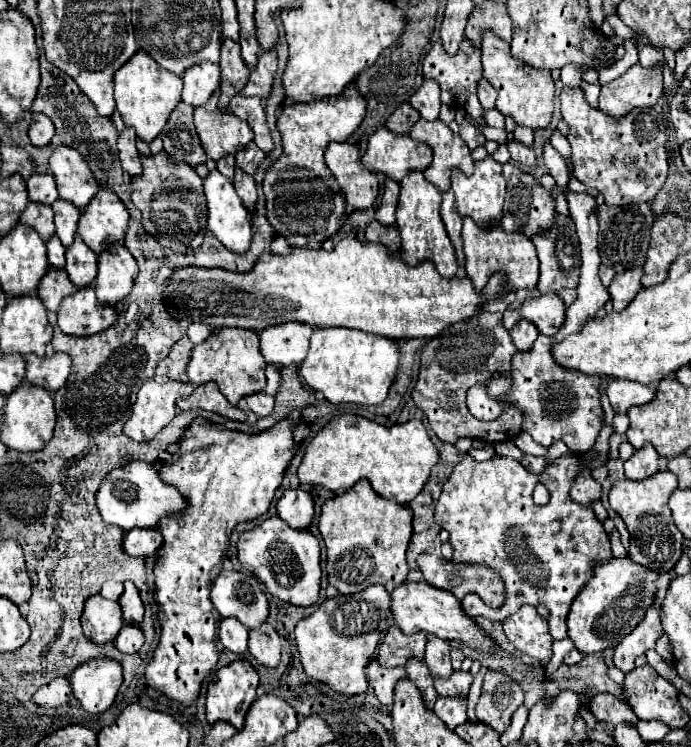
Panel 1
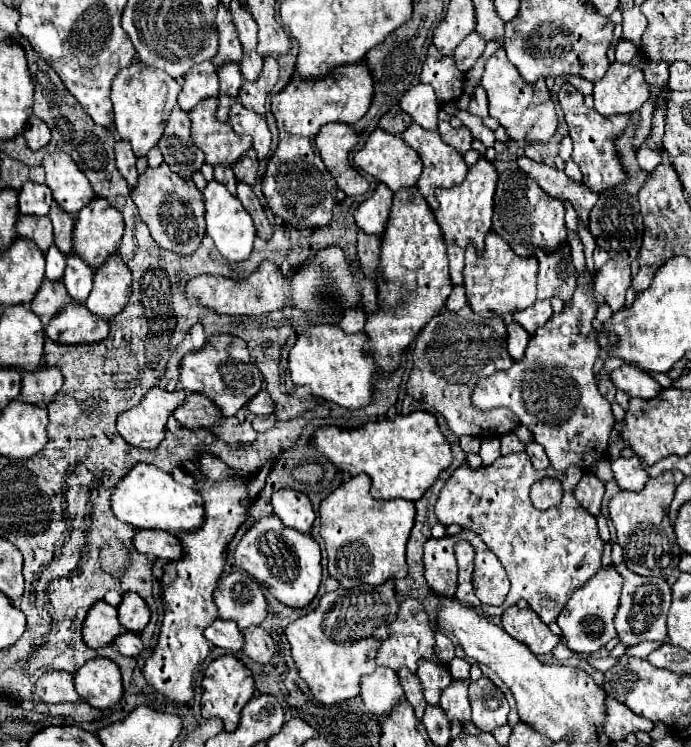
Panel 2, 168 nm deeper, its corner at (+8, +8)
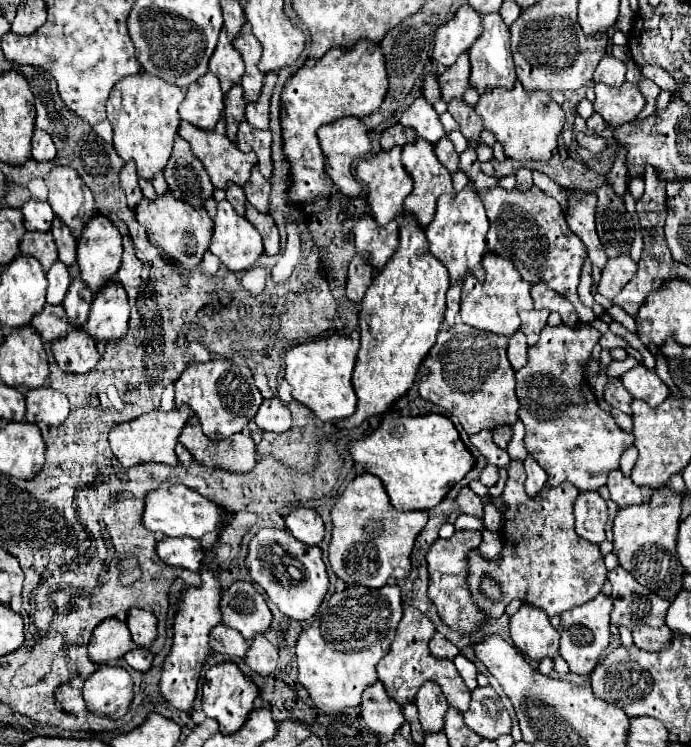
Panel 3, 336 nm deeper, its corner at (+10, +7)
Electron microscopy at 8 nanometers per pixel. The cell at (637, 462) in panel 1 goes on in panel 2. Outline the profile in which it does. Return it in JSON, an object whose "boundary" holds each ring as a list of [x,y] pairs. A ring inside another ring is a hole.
{"boundary":[[[637,456],[633,458],[617,458],[611,462],[611,470],[615,474],[615,480],[621,490],[631,490],[639,492],[647,484],[649,476],[641,468],[641,460]]]}

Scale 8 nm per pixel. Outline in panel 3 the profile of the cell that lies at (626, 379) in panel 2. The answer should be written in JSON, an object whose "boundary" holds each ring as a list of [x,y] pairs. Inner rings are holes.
{"boundary":[[[635,365],[631,371],[623,373],[619,379],[635,399],[643,399],[649,407],[657,407],[671,393],[669,387],[657,377],[657,373],[645,369],[643,365]]]}

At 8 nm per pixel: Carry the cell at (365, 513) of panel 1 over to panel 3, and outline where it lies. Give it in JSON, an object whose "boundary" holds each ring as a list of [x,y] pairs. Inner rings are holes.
{"boundary":[[[363,473],[347,485],[331,509],[331,521],[333,531],[329,543],[329,563],[333,573],[347,585],[383,587],[389,581],[409,575],[409,555],[415,537],[427,523],[427,513],[393,509],[381,480]]]}

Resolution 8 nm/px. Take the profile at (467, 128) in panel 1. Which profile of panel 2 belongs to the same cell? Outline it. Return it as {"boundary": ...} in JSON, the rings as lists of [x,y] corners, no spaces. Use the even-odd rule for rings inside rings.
{"boundary":[[[463,128],[463,130],[451,130],[451,132],[447,132],[445,136],[441,136],[441,140],[445,142],[445,144],[449,144],[449,146],[453,146],[457,152],[461,152],[461,154],[465,154],[467,150],[471,150],[471,132],[467,130],[467,128]]]}

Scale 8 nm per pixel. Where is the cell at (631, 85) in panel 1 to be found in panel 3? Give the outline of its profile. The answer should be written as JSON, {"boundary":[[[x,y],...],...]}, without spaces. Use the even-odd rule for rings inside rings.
{"boundary":[[[625,81],[621,87],[609,87],[605,83],[595,83],[595,111],[613,127],[629,123],[645,107],[645,97],[641,91]]]}

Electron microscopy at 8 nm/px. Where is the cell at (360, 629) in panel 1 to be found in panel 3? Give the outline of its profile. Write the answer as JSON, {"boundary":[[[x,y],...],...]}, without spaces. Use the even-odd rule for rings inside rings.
{"boundary":[[[397,585],[381,589],[349,587],[343,593],[333,593],[321,605],[317,619],[301,631],[297,641],[299,683],[309,691],[317,709],[335,713],[361,703],[365,687],[377,681],[375,665],[389,651],[401,615],[401,591]]]}

